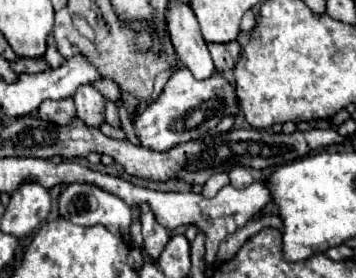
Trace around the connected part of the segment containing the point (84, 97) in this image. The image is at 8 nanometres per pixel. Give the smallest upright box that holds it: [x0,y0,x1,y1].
[73,86,105,128]

